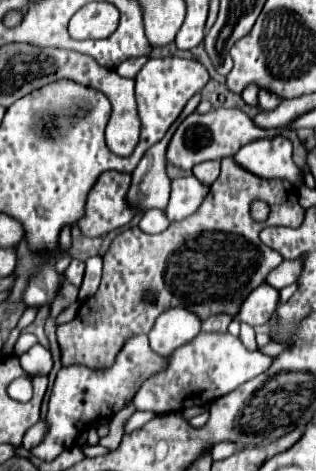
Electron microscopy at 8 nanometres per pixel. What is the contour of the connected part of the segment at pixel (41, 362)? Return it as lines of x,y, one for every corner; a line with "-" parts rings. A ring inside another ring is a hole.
35,344
33,348
29,348
25,354
19,356
21,360
21,368
27,374
39,374
39,376
47,376
53,360
51,360
51,352
47,348
43,348
41,344

